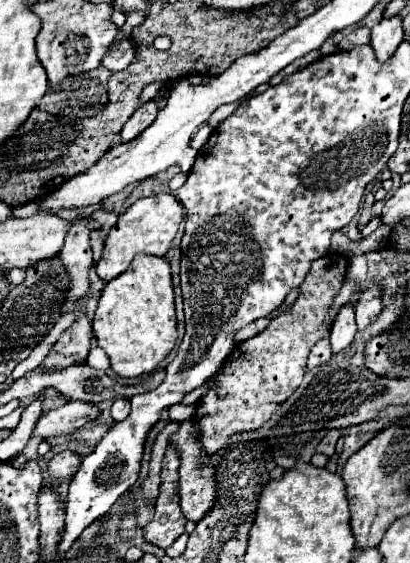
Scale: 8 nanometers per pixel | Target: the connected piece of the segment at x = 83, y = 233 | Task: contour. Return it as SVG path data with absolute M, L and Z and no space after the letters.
M80 215L72 221L70 231L66 233L66 243L62 249L62 263L70 275L68 299L62 311L70 311L72 303L80 299L88 291L88 269L92 265L92 249L90 249L90 223L92 215Z

